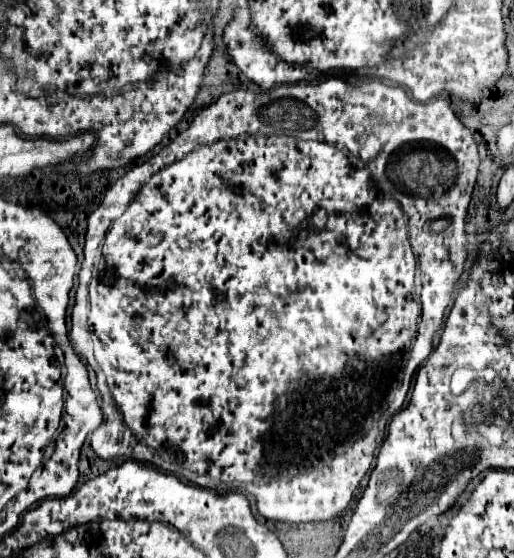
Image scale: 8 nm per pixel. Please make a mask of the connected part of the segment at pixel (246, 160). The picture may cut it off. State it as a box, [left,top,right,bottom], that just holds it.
[70,77,483,525]

